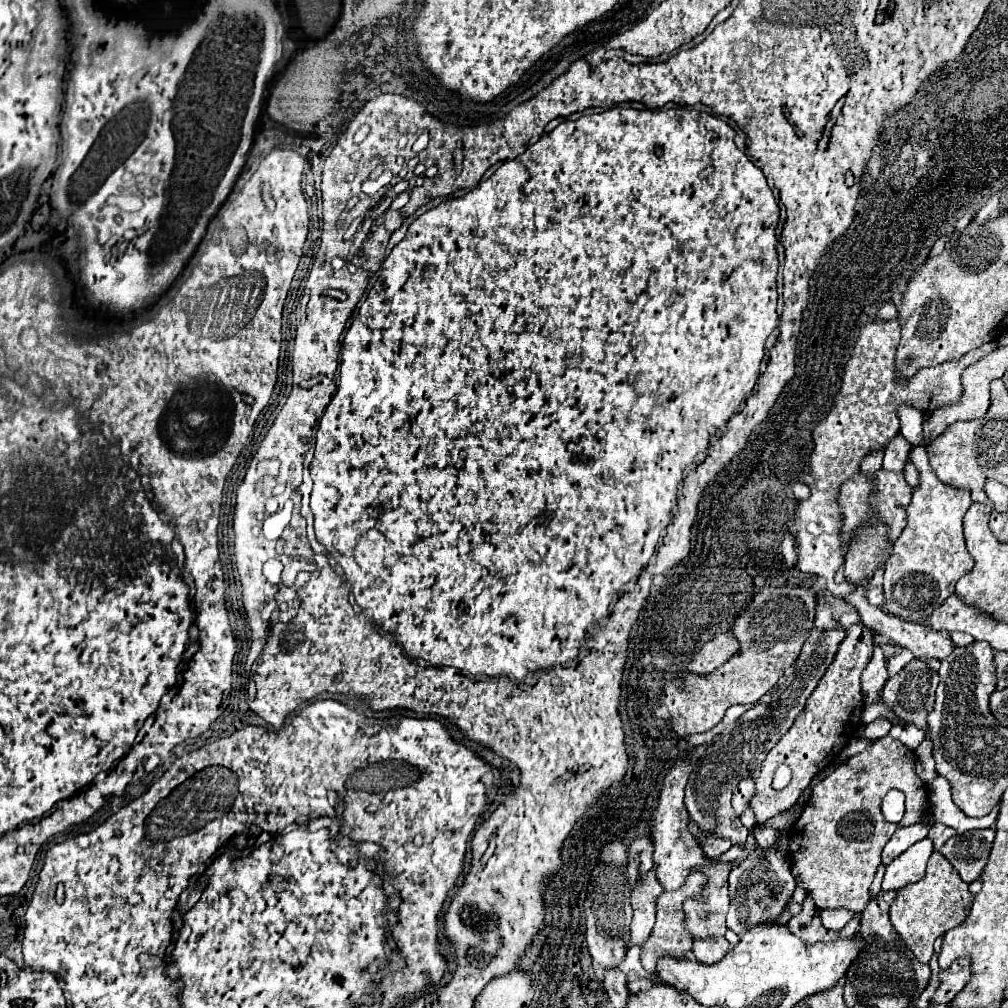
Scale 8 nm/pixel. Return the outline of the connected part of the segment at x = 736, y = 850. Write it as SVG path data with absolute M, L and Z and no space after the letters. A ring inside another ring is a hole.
M750 834L750 836L748 836L748 842L746 842L746 846L740 847L740 846L733 845L726 852L726 854L722 854L722 856L718 856L718 858L716 858L714 861L716 863L721 863L727 861L738 862L738 860L744 860L744 858L746 858L746 854L748 854L748 852L750 852L752 848L754 848L754 836Z

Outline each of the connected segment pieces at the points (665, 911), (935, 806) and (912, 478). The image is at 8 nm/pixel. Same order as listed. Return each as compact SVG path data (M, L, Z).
M694 872L686 878L682 888L672 890L672 892L662 892L656 898L656 924L640 952L640 962L650 976L652 976L652 968L656 968L656 960L660 960L660 956L684 956L686 952L690 952L692 936L684 928L684 908L682 906L684 906L684 900L688 900L688 898L700 898L700 894L706 886L706 880L708 878L702 872Z
M938 776L930 788L932 788L930 790L930 804L932 804L932 814L934 814L936 822L942 822L942 824L954 828L958 834L962 834L966 830L992 828L995 824L1000 810L999 806L984 817L968 818L964 812L960 812L956 808L956 804L952 804L950 784L946 780L942 780L942 776Z
M908 452L908 458L906 458L906 466L904 466L904 478L906 478L906 482L910 484L910 488L918 488L918 484L920 484L920 480L918 480L918 470L916 470L916 466L914 466L912 460L910 460L910 452Z

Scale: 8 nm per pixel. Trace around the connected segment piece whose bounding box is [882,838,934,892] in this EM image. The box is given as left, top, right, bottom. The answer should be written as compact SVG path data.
M924 838L916 844L912 844L896 860L892 860L892 864L886 866L886 874L882 880L882 892L902 890L908 884L922 880L930 852L934 852L934 848L932 850L930 848L932 848L932 840Z

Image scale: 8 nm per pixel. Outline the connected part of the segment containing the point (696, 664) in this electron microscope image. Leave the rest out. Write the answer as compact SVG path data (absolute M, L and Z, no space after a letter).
M716 634L710 642L706 642L694 654L694 658L686 666L686 672L706 676L706 674L714 672L720 664L724 664L732 654L736 654L736 648L738 648L738 644L736 644L736 640L732 640L732 636Z

